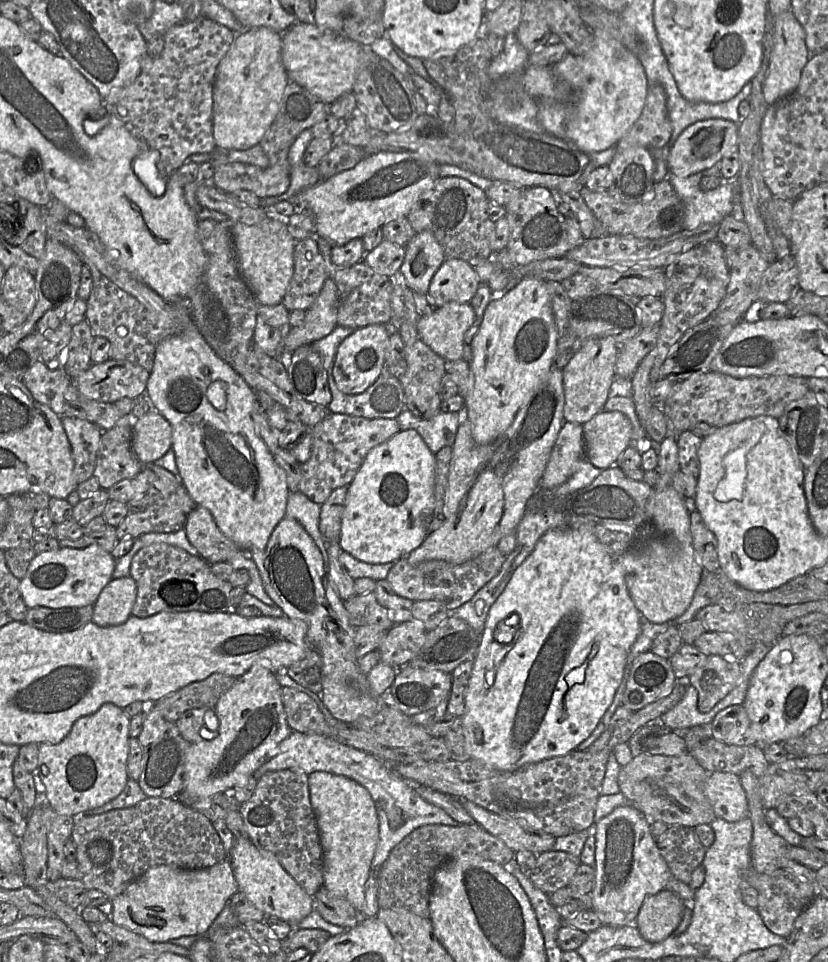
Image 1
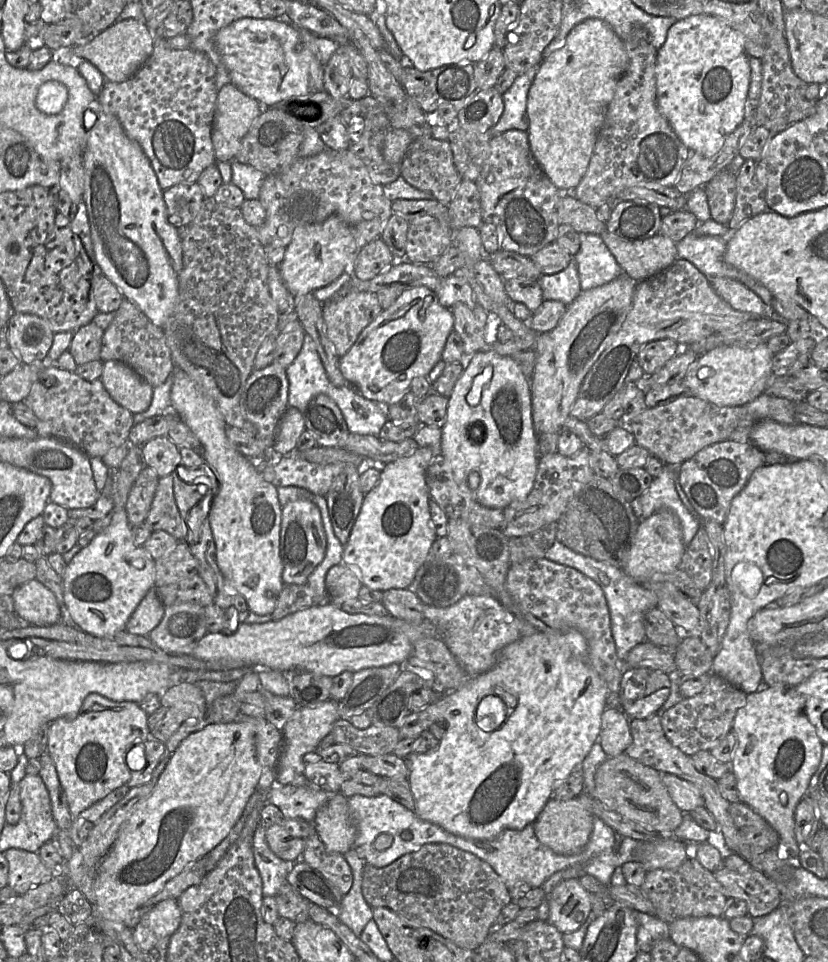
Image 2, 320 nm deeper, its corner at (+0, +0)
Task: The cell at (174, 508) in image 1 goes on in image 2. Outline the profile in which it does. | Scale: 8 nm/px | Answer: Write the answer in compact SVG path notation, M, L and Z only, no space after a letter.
M171 474L159 478L151 509L144 523L151 531L162 530L182 541L185 527L175 502Z

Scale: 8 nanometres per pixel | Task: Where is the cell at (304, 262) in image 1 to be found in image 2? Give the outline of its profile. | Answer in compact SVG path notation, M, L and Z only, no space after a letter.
M299 320L289 322L281 331L277 332L272 363L287 369L300 352L306 332Z

